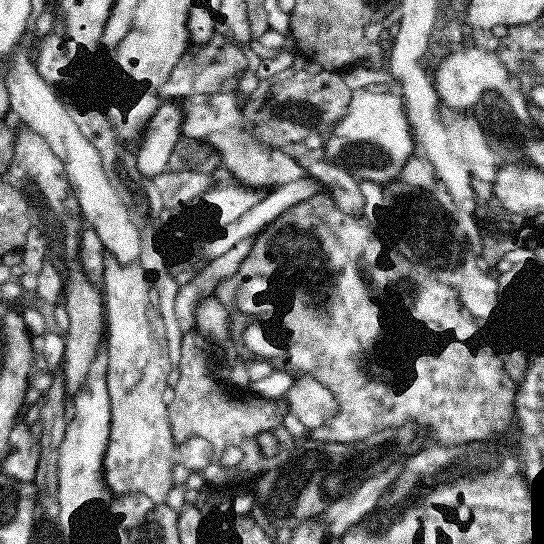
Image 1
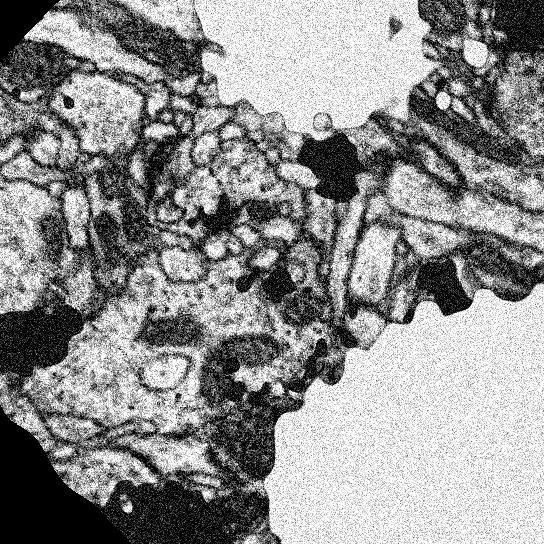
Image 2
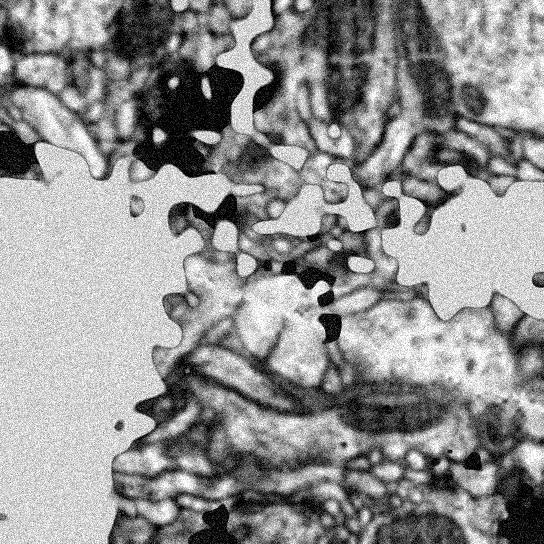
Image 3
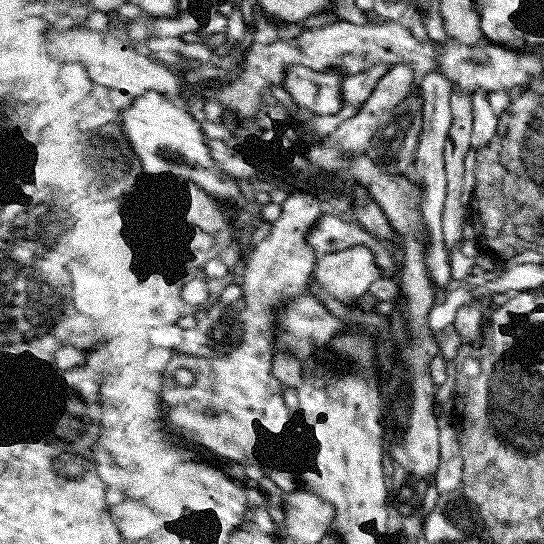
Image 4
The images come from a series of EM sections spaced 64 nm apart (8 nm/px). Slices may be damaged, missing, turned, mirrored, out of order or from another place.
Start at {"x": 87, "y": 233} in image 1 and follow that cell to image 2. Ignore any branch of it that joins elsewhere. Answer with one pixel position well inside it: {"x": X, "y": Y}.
{"x": 427, "y": 156}

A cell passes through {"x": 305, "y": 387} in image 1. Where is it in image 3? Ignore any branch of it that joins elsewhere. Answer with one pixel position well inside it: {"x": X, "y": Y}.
{"x": 462, "y": 39}

